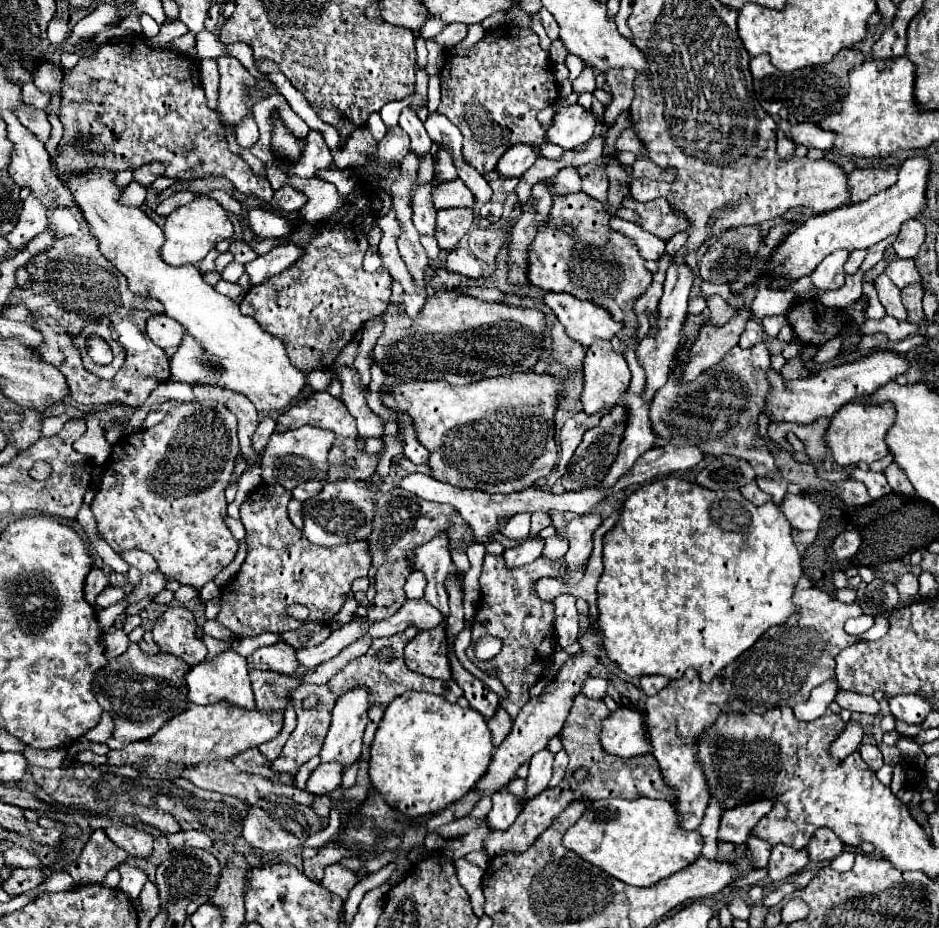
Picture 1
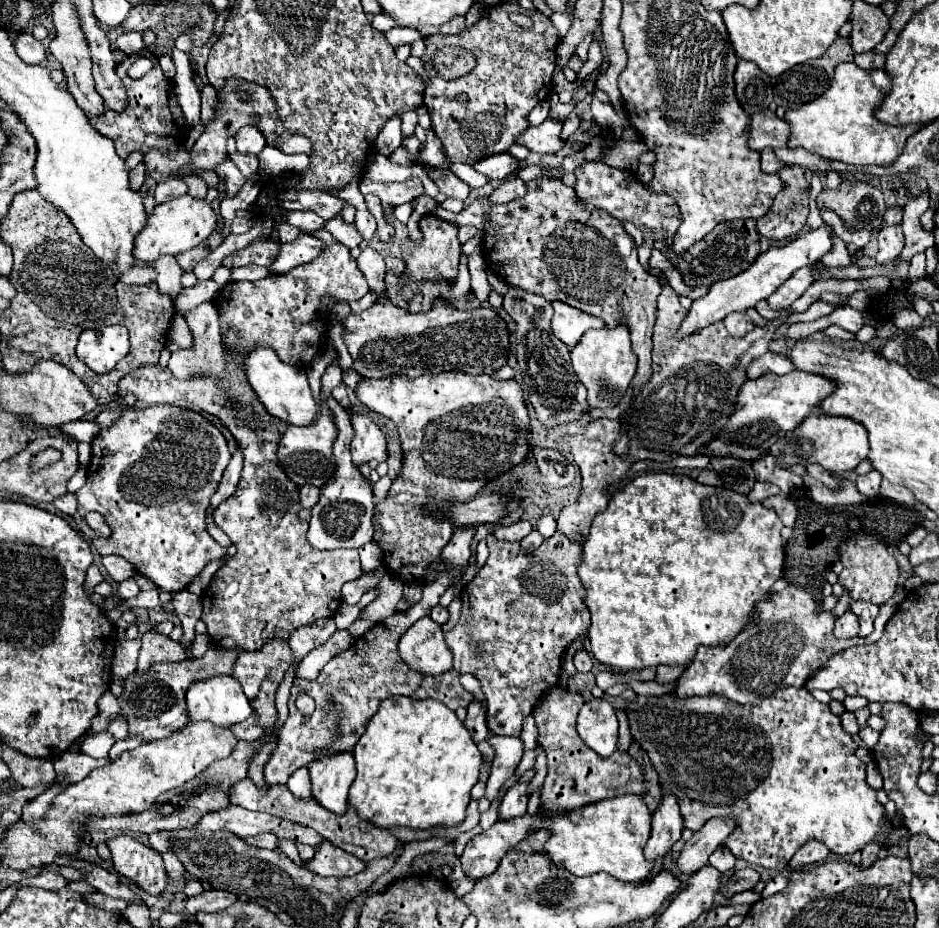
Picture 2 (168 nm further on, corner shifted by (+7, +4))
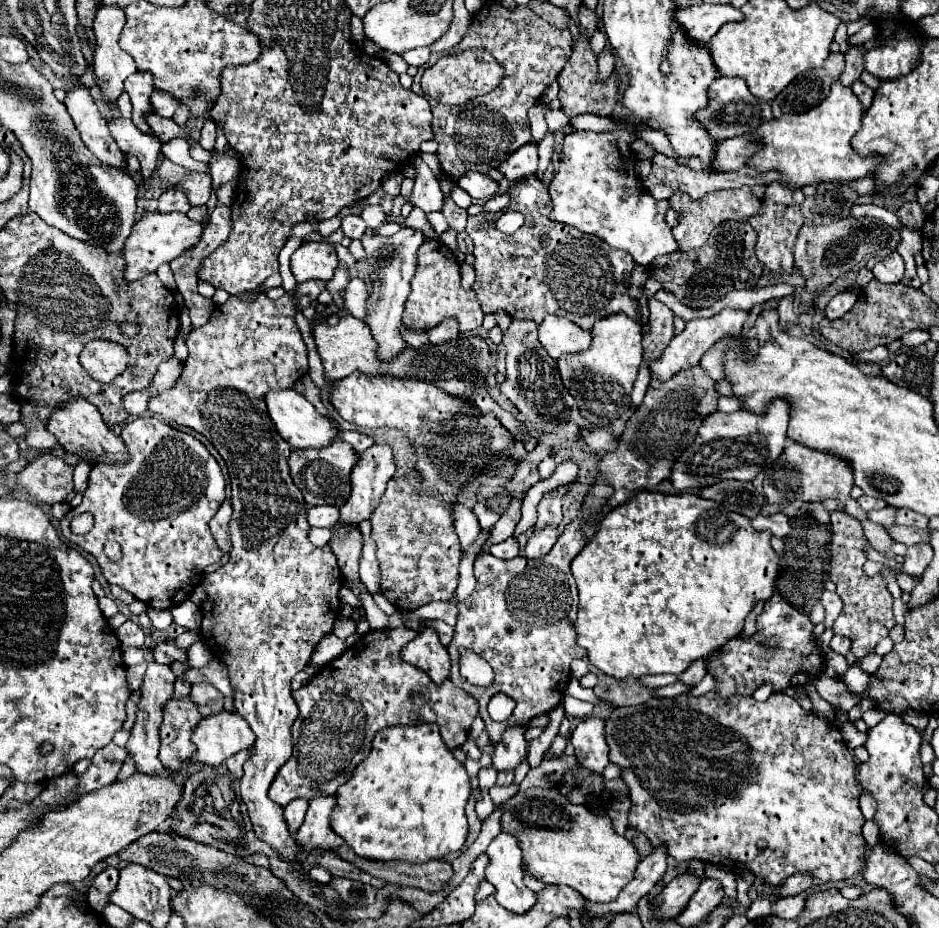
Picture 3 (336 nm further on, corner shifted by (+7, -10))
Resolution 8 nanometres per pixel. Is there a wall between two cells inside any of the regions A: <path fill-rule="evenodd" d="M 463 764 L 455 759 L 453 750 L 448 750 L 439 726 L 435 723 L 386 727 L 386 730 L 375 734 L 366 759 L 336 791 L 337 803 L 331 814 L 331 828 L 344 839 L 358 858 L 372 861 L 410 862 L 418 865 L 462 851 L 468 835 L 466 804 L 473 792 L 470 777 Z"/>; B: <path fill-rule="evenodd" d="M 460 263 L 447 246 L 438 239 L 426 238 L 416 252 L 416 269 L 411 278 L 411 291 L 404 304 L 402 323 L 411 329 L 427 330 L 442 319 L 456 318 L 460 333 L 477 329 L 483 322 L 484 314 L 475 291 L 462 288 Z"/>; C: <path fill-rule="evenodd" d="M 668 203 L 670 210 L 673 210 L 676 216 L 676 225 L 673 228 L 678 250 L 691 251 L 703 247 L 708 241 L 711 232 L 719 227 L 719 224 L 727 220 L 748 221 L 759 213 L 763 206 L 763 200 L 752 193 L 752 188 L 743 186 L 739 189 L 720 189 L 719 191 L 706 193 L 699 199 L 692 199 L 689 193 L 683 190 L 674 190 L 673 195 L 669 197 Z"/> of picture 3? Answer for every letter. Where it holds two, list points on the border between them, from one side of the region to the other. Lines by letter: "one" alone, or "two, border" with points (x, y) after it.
A: one
B: one
C: one

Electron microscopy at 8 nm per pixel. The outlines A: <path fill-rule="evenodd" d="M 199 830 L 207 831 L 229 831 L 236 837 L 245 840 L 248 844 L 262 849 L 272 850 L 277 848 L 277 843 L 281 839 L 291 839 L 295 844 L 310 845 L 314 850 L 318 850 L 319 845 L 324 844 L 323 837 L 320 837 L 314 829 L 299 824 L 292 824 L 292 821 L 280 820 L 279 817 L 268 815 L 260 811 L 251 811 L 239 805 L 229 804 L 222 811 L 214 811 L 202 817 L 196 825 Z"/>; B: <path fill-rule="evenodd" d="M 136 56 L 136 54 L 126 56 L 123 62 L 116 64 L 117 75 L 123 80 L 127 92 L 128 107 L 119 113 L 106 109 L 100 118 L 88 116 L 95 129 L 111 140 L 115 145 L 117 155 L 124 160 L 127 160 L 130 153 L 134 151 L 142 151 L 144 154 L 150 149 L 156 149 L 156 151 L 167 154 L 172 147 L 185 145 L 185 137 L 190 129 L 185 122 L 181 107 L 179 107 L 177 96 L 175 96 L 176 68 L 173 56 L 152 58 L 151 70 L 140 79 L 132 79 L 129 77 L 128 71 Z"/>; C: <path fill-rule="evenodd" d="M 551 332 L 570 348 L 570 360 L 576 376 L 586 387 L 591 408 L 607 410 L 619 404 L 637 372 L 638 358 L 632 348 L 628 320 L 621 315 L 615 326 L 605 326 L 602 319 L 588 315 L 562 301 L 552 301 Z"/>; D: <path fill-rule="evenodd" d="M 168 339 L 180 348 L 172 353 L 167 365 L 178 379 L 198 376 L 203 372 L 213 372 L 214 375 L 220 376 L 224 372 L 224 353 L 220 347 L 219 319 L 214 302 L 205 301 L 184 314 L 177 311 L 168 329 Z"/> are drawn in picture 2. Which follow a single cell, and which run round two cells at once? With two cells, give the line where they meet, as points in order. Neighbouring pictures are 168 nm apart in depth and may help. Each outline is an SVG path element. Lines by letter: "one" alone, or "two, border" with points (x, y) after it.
A: two, border (244, 839), (247, 836), (258, 835), (262, 832), (269, 832), (280, 839)
B: two, border (158, 58), (157, 62), (162, 73), (173, 82)
C: two, border (604, 326), (590, 328), (570, 348)
D: two, border (184, 314), (184, 320), (193, 336), (193, 344), (191, 348), (180, 349)

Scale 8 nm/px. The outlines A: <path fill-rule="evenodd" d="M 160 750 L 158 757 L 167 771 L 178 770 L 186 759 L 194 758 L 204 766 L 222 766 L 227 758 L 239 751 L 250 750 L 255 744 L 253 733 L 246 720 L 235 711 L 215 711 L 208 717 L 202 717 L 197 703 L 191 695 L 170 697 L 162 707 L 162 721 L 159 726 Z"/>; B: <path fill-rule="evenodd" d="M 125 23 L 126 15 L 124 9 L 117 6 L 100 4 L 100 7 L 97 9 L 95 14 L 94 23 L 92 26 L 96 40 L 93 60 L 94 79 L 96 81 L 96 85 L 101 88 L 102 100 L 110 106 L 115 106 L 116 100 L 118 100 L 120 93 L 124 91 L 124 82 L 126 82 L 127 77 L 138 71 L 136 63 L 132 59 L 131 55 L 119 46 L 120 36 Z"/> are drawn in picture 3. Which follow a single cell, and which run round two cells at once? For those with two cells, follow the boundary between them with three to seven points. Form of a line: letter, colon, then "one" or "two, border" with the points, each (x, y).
A: two, border (202, 717), (191, 732), (191, 739), (195, 748), (194, 757)
B: one

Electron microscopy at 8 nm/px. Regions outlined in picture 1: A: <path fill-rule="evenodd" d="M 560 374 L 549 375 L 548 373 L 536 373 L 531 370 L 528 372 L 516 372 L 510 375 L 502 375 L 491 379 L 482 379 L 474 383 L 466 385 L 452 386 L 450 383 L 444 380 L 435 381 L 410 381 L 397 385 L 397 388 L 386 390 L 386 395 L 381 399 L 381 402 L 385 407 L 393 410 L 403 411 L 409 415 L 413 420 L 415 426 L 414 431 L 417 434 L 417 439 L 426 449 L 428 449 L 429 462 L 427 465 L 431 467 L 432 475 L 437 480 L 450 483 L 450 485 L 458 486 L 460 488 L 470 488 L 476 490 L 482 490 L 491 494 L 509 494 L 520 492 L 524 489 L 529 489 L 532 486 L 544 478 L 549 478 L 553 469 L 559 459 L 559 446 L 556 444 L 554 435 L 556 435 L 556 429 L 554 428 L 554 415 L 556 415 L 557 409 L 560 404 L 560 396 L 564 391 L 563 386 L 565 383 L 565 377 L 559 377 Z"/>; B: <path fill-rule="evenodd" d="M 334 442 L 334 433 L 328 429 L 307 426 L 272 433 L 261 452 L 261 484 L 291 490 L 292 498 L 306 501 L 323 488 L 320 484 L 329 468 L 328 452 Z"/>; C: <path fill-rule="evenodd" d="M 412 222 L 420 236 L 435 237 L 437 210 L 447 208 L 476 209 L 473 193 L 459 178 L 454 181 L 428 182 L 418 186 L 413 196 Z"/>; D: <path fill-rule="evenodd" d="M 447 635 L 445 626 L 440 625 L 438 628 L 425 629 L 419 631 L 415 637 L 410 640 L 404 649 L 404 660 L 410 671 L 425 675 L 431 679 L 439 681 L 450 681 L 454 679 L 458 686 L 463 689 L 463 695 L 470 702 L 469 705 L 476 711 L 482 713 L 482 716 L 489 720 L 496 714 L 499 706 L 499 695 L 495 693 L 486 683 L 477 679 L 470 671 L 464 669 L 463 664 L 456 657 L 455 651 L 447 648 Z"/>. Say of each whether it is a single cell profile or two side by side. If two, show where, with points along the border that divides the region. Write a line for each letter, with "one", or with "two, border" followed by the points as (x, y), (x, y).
A: one
B: two, border (319, 482), (313, 479), (305, 480), (291, 490)
C: two, border (432, 183), (430, 185), (431, 201), (437, 209)
D: two, border (448, 650), (448, 663), (453, 678)

